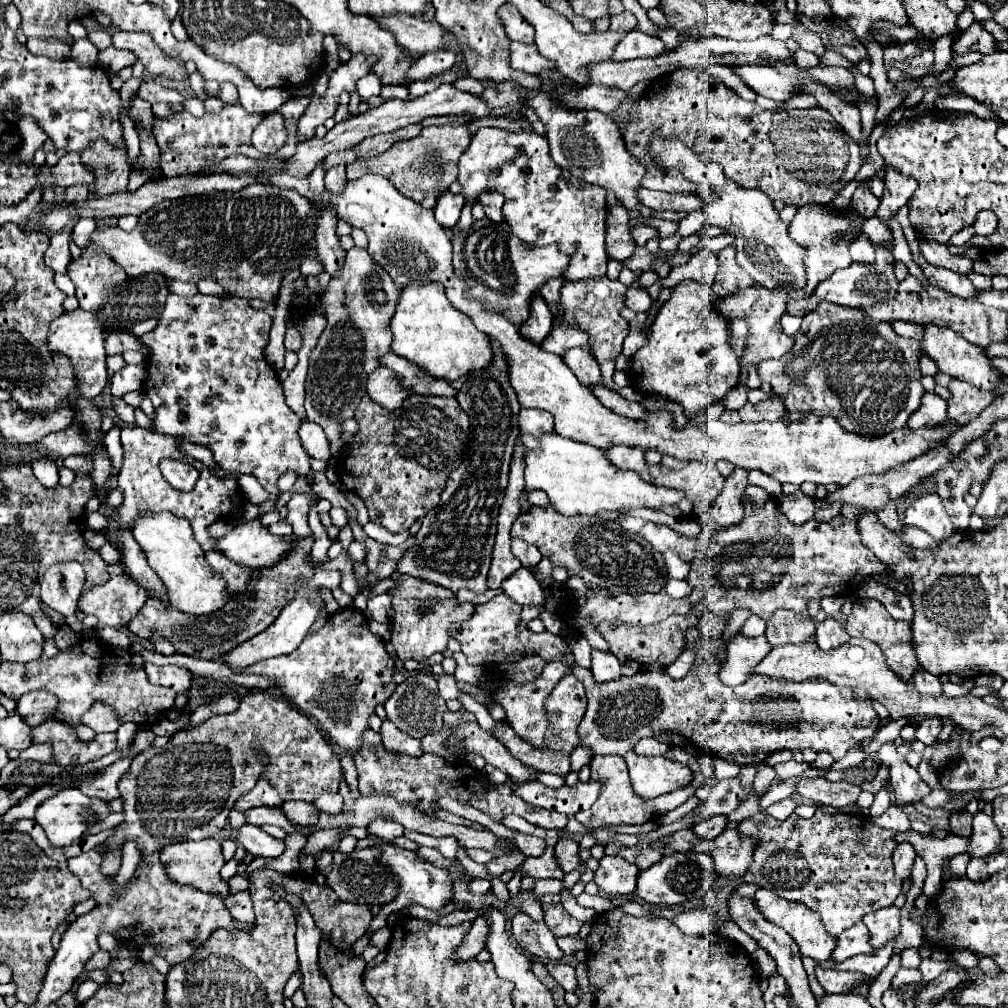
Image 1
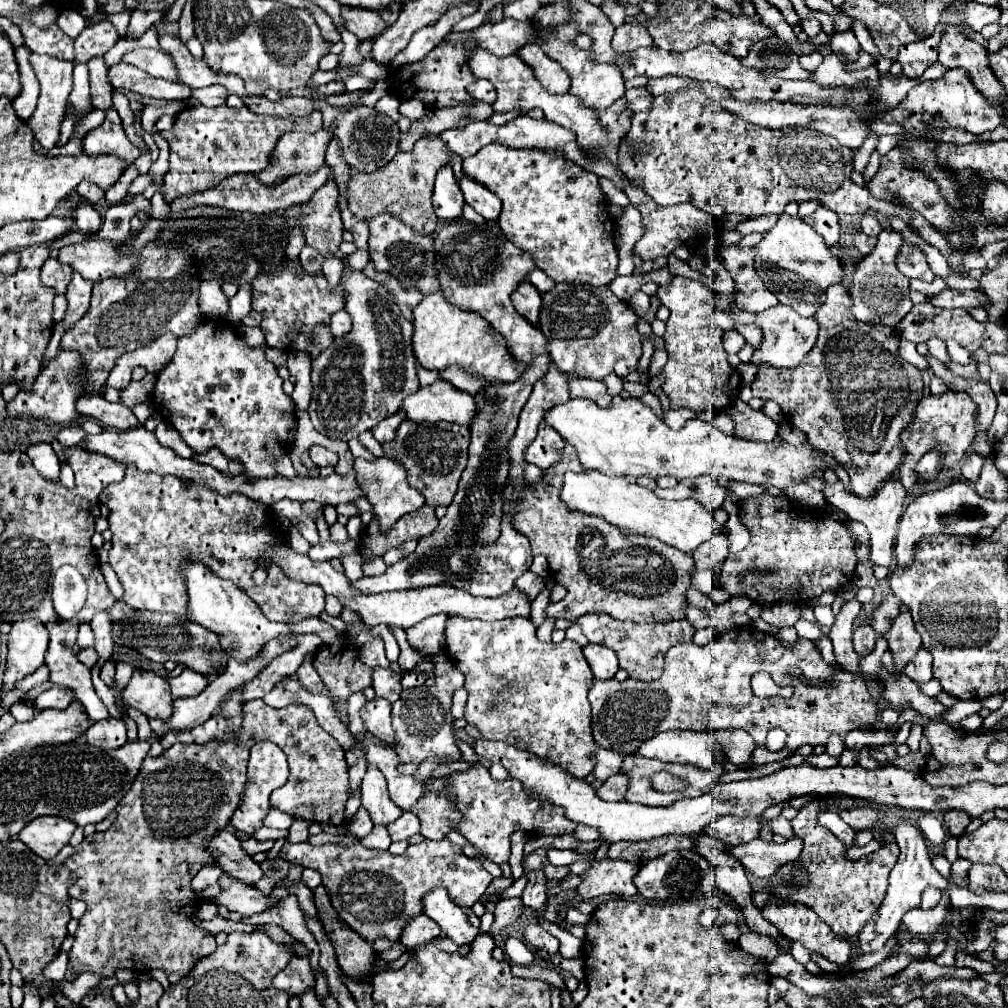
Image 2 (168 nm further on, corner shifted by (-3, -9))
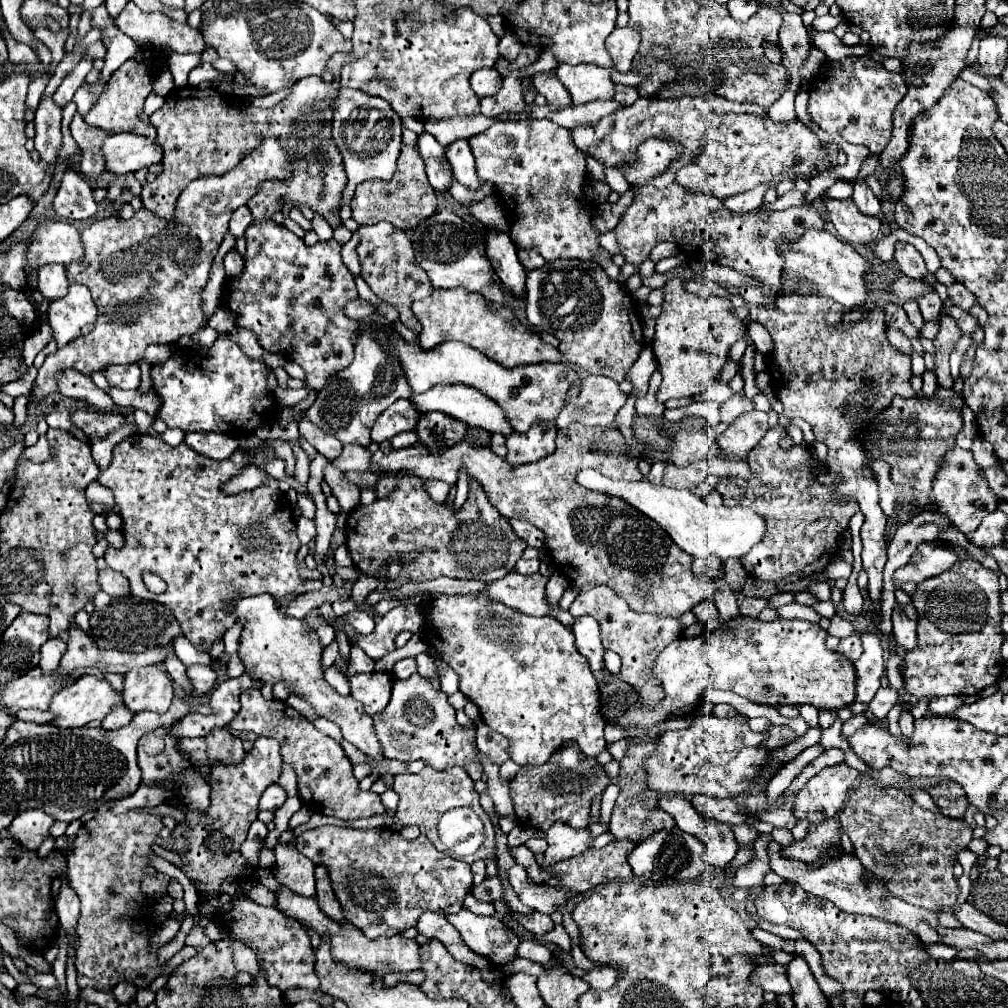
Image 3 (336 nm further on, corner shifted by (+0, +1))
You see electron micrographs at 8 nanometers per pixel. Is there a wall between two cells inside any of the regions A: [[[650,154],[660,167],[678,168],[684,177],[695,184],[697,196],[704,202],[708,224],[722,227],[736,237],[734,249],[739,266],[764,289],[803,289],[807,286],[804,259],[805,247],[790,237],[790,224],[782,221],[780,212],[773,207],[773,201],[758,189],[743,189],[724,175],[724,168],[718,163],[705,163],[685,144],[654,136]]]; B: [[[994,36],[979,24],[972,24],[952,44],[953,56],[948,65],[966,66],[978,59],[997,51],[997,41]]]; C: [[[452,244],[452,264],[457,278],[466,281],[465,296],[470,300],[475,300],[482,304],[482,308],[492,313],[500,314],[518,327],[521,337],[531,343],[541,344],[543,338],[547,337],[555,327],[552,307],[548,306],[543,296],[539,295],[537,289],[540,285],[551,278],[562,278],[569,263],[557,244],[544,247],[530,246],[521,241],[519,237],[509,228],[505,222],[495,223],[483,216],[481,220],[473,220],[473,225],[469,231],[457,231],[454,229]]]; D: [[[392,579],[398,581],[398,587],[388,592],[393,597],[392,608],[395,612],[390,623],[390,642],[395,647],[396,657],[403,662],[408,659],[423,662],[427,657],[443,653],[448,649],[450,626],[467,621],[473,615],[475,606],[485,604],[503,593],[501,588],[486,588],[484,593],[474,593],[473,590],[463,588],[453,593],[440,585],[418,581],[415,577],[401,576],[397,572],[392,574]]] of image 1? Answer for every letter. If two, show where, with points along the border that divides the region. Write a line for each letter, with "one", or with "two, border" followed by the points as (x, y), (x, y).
A: one
B: two, border (954, 54), (977, 50), (983, 55)
C: two, border (536, 292), (528, 303), (528, 316), (519, 328)
D: two, border (454, 593), (453, 599), (458, 604), (470, 603), (474, 606)

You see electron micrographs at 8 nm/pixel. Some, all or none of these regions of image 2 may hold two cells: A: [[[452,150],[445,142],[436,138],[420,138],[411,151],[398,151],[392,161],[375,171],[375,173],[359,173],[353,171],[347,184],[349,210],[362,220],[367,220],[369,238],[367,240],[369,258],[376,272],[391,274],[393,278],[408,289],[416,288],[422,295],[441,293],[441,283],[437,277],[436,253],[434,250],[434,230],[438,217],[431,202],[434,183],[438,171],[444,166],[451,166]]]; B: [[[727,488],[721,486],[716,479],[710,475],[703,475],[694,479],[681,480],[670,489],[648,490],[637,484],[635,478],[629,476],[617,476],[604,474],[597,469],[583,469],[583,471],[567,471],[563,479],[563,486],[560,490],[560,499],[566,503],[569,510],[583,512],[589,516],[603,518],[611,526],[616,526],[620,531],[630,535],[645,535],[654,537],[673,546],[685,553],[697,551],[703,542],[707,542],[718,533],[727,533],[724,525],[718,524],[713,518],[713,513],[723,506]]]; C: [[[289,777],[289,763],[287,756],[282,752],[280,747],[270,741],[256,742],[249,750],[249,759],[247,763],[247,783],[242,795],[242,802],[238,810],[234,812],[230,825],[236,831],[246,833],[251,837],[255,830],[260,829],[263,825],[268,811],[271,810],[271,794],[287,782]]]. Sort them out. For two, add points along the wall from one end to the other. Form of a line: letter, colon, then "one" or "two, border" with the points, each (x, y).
A: two, border (367, 221), (380, 210), (389, 210), (417, 232), (432, 235)
B: two, border (652, 491), (662, 498), (693, 498), (712, 513)
C: one

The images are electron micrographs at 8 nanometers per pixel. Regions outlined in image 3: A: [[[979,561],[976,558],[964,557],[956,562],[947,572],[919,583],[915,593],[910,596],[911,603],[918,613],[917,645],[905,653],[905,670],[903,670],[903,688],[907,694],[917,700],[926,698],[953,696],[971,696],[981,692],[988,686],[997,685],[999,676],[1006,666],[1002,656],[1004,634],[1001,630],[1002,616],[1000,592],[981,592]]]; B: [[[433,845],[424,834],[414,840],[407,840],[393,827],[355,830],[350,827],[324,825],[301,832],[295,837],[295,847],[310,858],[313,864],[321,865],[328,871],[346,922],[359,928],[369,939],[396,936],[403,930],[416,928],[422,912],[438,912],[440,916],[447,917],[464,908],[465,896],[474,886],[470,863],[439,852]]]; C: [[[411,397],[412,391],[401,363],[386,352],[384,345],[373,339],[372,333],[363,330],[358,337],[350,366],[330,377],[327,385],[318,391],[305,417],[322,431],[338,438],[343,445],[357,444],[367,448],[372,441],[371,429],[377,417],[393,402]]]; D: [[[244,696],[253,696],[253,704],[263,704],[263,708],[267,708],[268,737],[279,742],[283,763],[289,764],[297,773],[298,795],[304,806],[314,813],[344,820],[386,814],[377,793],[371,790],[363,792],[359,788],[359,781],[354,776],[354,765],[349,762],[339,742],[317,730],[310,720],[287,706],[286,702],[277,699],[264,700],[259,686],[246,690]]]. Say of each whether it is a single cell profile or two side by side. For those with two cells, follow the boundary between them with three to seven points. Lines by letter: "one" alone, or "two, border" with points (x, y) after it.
A: one
B: one
C: one
D: one

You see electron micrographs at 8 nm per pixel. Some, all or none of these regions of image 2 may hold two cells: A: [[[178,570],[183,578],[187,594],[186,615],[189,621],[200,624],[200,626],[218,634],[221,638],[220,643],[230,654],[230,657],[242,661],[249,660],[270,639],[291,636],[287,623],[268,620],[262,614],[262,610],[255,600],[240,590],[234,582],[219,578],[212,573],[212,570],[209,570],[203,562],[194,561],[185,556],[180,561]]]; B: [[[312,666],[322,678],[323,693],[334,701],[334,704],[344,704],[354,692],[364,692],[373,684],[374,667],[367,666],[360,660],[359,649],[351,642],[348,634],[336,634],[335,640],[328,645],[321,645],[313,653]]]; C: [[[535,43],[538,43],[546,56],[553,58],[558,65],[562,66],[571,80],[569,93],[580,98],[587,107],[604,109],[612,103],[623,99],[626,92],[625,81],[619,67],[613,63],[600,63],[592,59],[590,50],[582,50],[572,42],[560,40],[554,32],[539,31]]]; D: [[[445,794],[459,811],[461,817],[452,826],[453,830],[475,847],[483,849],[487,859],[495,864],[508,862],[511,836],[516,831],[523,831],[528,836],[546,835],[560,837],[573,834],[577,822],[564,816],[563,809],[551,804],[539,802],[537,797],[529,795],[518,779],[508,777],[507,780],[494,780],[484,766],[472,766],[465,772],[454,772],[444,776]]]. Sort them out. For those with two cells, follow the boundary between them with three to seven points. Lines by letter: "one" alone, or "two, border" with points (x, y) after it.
A: one
B: one
C: one
D: one

